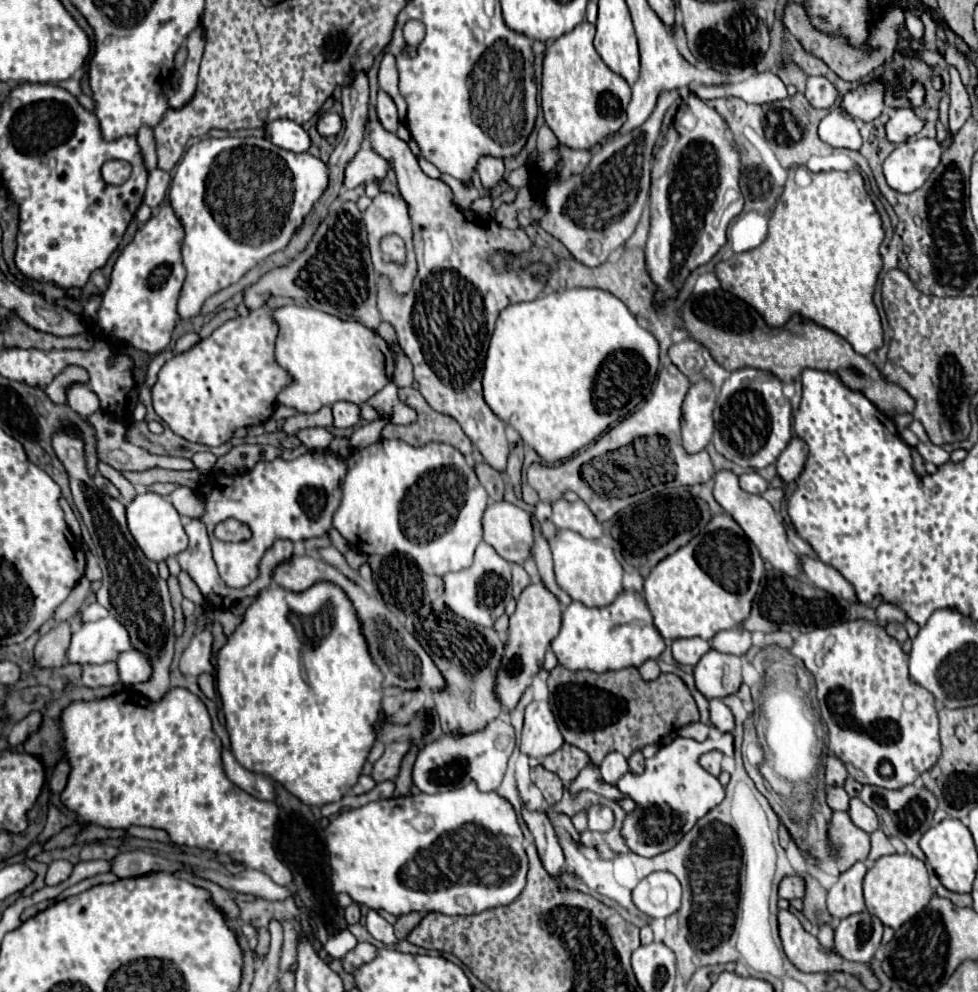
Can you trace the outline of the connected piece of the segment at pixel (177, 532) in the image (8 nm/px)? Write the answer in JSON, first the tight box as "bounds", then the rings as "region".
{"bounds":[127,492,187,562],"region":[[[157,492],[137,494],[127,504],[127,526],[129,526],[129,532],[135,538],[137,546],[143,550],[143,554],[149,560],[161,562],[167,556],[177,556],[179,552],[183,552],[183,548],[187,548],[187,534],[183,530],[181,516],[177,514],[175,506]]]}

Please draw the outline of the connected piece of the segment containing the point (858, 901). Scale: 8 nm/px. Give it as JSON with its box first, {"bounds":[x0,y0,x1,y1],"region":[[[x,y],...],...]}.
{"bounds":[827,862,867,918],"region":[[[855,862],[847,872],[839,876],[827,894],[827,908],[833,918],[847,918],[851,914],[865,912],[863,900],[863,876],[867,868],[863,862]]]}

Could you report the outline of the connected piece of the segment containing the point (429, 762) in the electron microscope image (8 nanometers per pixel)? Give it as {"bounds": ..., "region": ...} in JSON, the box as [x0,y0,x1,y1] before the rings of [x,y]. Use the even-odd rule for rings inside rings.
{"bounds":[413,718,515,794],"region":[[[495,718],[479,732],[443,734],[441,738],[425,744],[417,752],[417,760],[413,766],[413,784],[427,794],[463,788],[469,782],[475,782],[479,792],[493,792],[503,780],[507,760],[513,748],[515,748],[515,732],[511,724],[501,718]]]}

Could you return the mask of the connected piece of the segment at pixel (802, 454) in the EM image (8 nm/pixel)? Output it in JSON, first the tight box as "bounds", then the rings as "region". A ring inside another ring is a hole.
{"bounds":[777,436,807,482],"region":[[[793,436],[787,448],[777,458],[777,474],[783,478],[783,482],[791,482],[799,478],[799,474],[803,472],[805,460],[807,460],[807,444],[801,438]]]}

